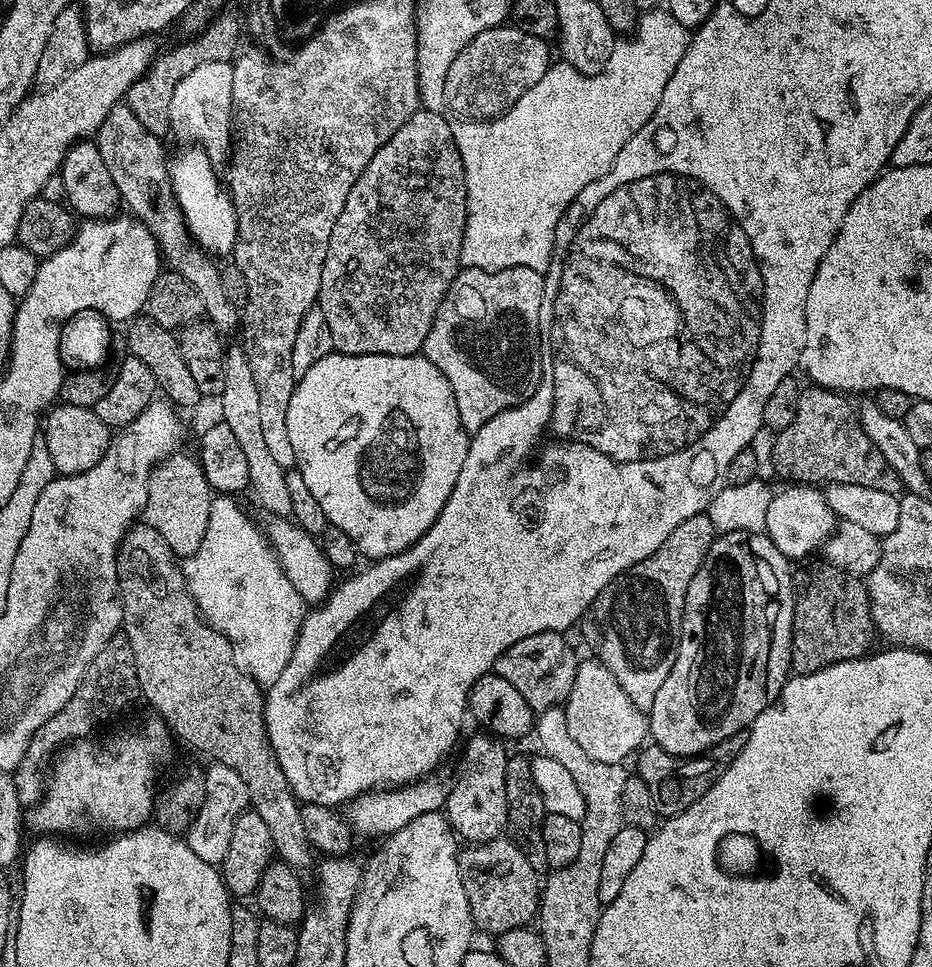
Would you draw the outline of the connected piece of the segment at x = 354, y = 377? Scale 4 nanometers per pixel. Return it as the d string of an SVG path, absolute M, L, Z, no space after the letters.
M332 351L326 358L318 358L306 374L302 374L296 382L294 394L290 394L290 406L286 409L286 434L290 438L290 446L294 446L296 459L295 471L302 474L310 494L322 506L322 514L329 525L338 530L346 530L356 544L356 551L361 557L369 556L369 561L375 562L405 552L442 514L442 506L446 506L446 498L454 490L454 482L458 482L458 473L462 471L462 462L466 462L466 450L470 433L464 429L458 418L458 406L454 402L454 394L450 390L450 382L422 354L415 356L351 356L345 352Z

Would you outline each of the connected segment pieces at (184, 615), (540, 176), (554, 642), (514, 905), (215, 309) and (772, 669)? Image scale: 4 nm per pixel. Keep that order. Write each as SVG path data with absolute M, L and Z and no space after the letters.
M143 522L133 524L118 546L116 565L124 611L122 634L130 642L130 650L134 650L139 695L152 703L156 711L153 713L168 725L173 737L180 739L181 736L190 747L205 752L209 761L230 766L230 770L246 782L251 811L266 822L275 855L289 864L293 872L304 874L308 867L313 867L314 849L306 838L306 826L302 826L301 801L290 790L264 729L265 693L261 685L240 667L226 637L201 616L184 581L184 569L158 530Z
M630 34L617 39L614 50L610 54L610 62L606 62L606 66L598 74L587 76L569 64L549 63L546 74L542 74L542 78L538 78L538 82L534 82L534 86L530 86L530 90L526 90L526 94L522 94L522 98L518 98L518 102L514 102L510 110L506 110L495 120L456 118L451 121L454 142L458 146L458 154L462 154L462 166L466 170L466 230L460 251L460 263L463 267L497 272L514 266L526 266L530 270L547 272L552 261L554 234L558 230L558 222L563 218L565 210L578 198L582 190L586 190L590 182L602 178L602 174L606 174L610 166L614 166L614 158L618 158L622 146L626 146L626 142L630 142L630 138L634 138L634 134L638 134L638 130L642 130L642 126L650 122L654 110L658 110L658 102L662 102L662 92L656 92L656 88L648 88L648 96L644 96L644 88L640 88L640 84L648 84L648 80L636 80L636 84L632 84L632 76L624 72L624 64L628 64L628 52L632 52L632 44L636 44L636 40L633 40Z
M558 632L534 634L530 638L522 638L522 642L514 642L510 650L496 659L496 675L506 678L506 682L510 682L510 686L514 686L514 690L526 698L533 713L539 714L548 708L563 705L574 686L578 656L568 649L564 639Z
M501 838L485 844L474 844L465 847L458 856L458 870L462 878L462 886L466 890L466 898L470 902L472 923L477 929L491 934L499 934L506 930L514 930L531 925L537 919L540 906L541 881L536 881L537 869L532 867L528 855L511 839Z
M127 102L115 104L106 118L102 118L102 126L95 132L94 141L110 177L117 186L123 207L131 215L143 222L152 231L156 243L160 245L163 259L168 260L179 276L184 276L194 290L198 290L198 298L202 298L204 316L220 329L221 333L237 331L242 316L238 306L226 298L226 290L222 290L220 268L209 253L201 250L190 239L188 224L172 195L172 182L168 175L169 157L164 157L161 137L155 136L138 118L134 110L130 110Z
M725 532L717 535L716 541L710 546L702 566L698 566L698 574L690 582L684 599L684 613L680 623L680 641L678 642L678 654L674 658L674 666L670 666L670 674L666 674L666 682L658 689L654 697L654 706L647 709L648 730L651 743L657 744L662 750L666 750L675 756L695 758L709 750L715 749L717 744L730 738L734 734L751 729L758 714L762 714L773 703L775 697L784 689L784 683L790 678L792 666L792 619L794 618L794 576L792 580L793 565L784 557L782 550L774 546L774 542L764 532Z

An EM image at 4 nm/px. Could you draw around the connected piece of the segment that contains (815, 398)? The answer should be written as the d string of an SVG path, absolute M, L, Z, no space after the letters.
M801 387L794 422L775 433L772 459L775 475L788 480L784 482L807 482L812 486L853 484L899 493L902 485L898 474L894 474L890 462L878 454L878 446L866 438L857 409L844 400L847 399L831 388Z

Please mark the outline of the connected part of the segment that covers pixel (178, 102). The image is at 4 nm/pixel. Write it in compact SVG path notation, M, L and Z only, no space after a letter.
M226 60L202 62L202 66L190 70L178 86L174 86L174 94L168 107L168 123L171 131L177 132L182 139L199 146L205 152L212 154L220 152L224 143L234 136L232 126L232 91L234 90L234 70Z

